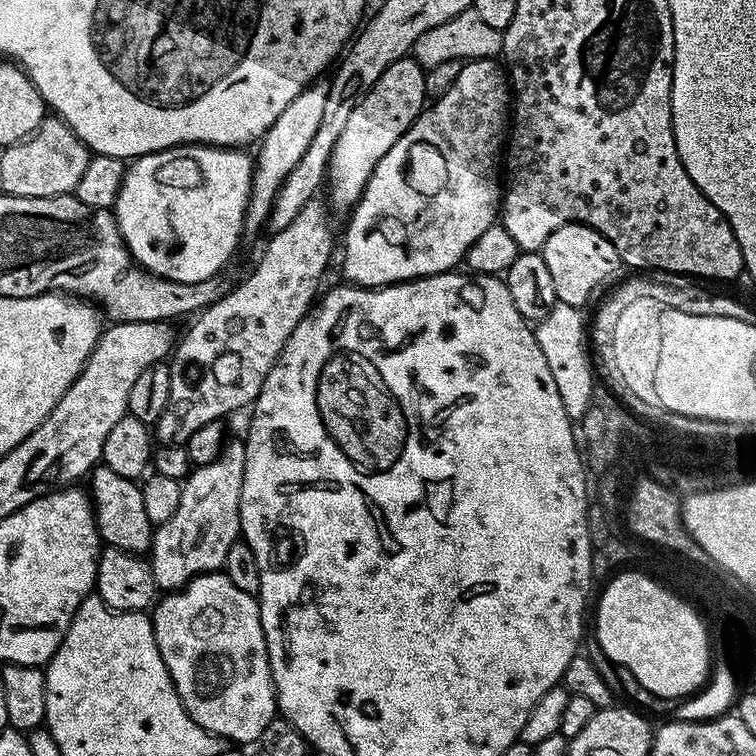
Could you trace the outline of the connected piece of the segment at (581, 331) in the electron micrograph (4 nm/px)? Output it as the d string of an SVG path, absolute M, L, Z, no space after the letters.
M557 302L535 325L534 331L538 350L546 358L546 366L550 366L550 375L554 377L554 386L558 386L558 398L562 398L562 406L566 406L569 420L579 422L586 414L592 401L594 391L594 360L590 355L590 328L586 323L585 313L581 309Z

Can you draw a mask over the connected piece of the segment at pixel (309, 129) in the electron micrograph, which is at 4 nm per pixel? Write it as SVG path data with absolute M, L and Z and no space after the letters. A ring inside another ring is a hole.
M321 78L309 84L302 90L302 94L298 94L298 98L294 98L294 102L290 102L290 106L286 106L286 110L282 110L282 114L278 114L274 126L270 126L270 130L259 141L255 149L257 152L254 152L250 198L244 215L245 233L251 234L267 225L268 215L274 206L274 198L278 198L278 190L282 190L282 182L290 178L290 170L298 166L314 134L318 134L318 126L322 123L327 97L327 79Z

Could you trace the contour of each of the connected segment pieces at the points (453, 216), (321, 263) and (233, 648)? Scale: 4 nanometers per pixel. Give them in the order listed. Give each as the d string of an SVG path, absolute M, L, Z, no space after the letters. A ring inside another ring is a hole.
M495 59L470 60L456 76L456 81L437 98L429 103L411 126L386 150L386 154L374 166L372 177L366 182L366 190L360 200L347 217L348 229L344 232L344 277L349 284L357 288L384 288L388 284L401 284L404 280L417 280L423 276L433 276L443 272L453 271L456 264L467 257L470 246L485 230L490 230L492 224L497 223L500 205L502 203L502 153L506 148L506 129L510 124L510 81L505 69Z
M323 199L306 202L305 208L296 215L294 222L290 222L290 226L286 226L286 230L278 230L267 237L268 245L265 246L256 269L245 280L243 277L236 289L226 294L226 298L214 302L191 321L192 329L185 336L183 333L168 364L170 402L166 402L166 410L154 426L155 439L161 445L184 446L191 435L206 423L223 421L231 412L244 407L247 409L255 401L290 334L294 334L294 326L298 326L298 322L302 322L302 318L308 315L321 291L320 279L323 278L324 271L328 268L328 259L332 256L332 220L328 217L328 212L330 213L329 205Z
M223 571L207 572L201 576L195 576L190 583L179 590L172 590L161 595L151 609L150 619L154 630L154 638L158 642L158 650L162 654L162 662L166 662L166 670L178 690L184 709L190 714L190 718L194 718L194 722L198 722L198 726L202 726L207 732L213 732L215 736L222 736L229 742L237 740L240 744L248 744L251 740L252 743L259 741L260 735L267 724L278 716L278 709L276 706L276 687L272 685L272 671L268 661L266 638L260 621L260 605L257 597L242 594L242 590L238 590L238 586L234 586L234 582L230 582L230 578L224 575Z

